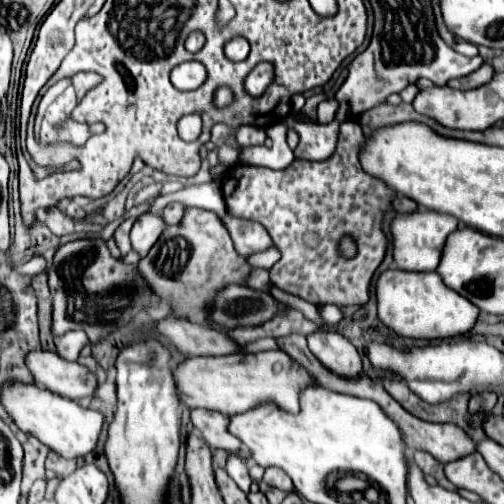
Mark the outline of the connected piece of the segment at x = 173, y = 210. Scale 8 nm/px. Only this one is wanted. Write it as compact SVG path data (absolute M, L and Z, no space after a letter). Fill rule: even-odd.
M180 202L168 204L164 208L164 220L166 220L166 224L178 224L182 220L184 212L186 212L186 206L184 204L180 204Z

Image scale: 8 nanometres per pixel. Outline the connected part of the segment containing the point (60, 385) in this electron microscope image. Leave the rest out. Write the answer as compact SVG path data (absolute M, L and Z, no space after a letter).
M42 348L26 356L26 366L30 366L34 382L38 386L44 386L70 400L94 396L98 386L96 376L86 366L68 362L56 352L48 352Z

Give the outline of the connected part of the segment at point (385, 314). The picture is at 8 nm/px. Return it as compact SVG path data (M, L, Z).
M390 268L378 276L376 304L378 318L390 330L394 330L398 336L416 340L438 340L466 334L480 314L470 300L444 286L436 272L406 272L396 268Z

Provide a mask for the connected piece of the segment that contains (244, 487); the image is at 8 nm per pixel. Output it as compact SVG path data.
M228 454L228 458L226 458L226 472L230 474L230 478L238 484L238 488L242 492L246 492L246 494L250 492L252 480L248 476L248 464L246 464L246 460L240 454Z

